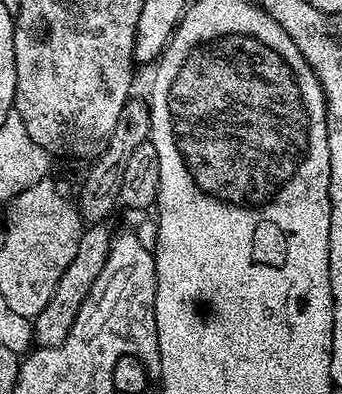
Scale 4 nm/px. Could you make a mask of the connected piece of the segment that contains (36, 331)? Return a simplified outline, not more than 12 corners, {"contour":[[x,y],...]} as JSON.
{"contour":[[104,223],[81,232],[50,303],[32,321],[39,348],[66,343],[112,246]]}

